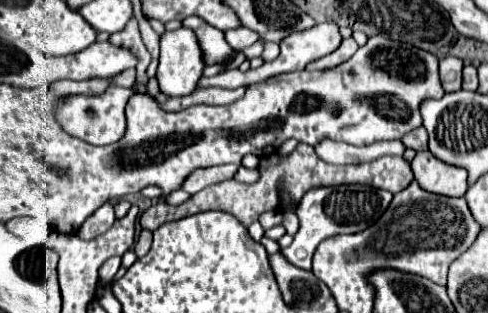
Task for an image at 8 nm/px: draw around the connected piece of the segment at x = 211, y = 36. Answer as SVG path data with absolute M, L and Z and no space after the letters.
M190 16L182 24L186 28L194 30L206 66L222 64L222 62L228 62L230 58L236 56L236 52L228 46L228 42L224 38L224 32L218 30L218 28L214 28L214 26L210 26L210 24L206 24L202 18Z

